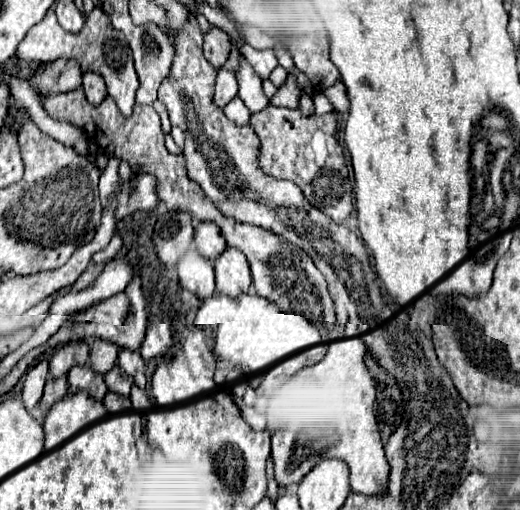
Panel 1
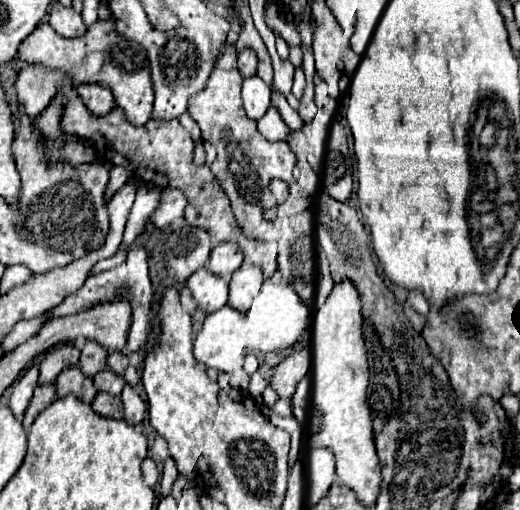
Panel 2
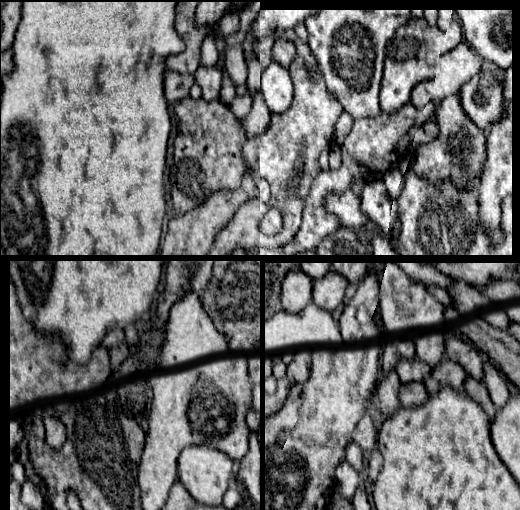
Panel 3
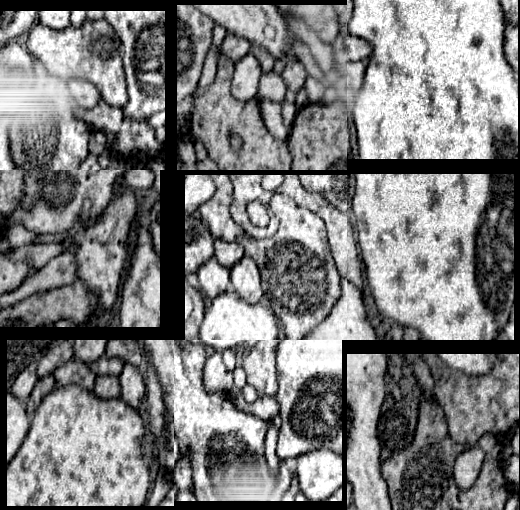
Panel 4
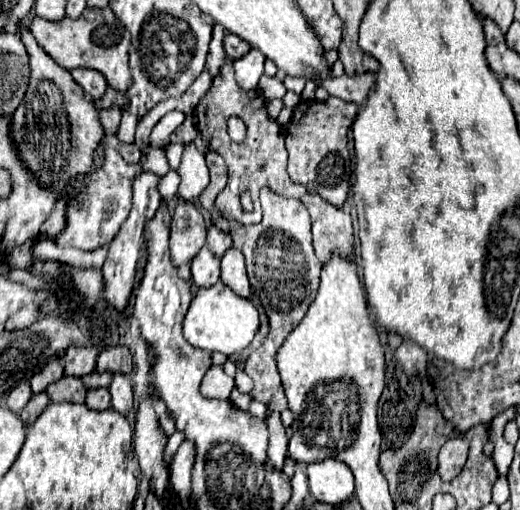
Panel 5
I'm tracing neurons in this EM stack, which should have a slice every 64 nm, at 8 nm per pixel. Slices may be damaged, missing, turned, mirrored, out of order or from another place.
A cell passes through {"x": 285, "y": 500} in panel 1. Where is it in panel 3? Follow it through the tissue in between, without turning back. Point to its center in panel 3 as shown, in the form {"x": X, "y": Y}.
{"x": 231, "y": 499}

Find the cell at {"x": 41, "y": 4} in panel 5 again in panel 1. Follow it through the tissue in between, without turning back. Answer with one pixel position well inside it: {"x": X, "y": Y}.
{"x": 69, "y": 16}

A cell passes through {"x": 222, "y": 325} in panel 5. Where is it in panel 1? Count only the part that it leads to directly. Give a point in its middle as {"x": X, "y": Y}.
{"x": 272, "y": 339}

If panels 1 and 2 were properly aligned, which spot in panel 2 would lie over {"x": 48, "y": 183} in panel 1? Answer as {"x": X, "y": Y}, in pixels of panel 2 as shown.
{"x": 42, "y": 195}

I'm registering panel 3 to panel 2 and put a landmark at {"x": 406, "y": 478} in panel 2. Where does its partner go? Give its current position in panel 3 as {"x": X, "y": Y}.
{"x": 121, "y": 475}

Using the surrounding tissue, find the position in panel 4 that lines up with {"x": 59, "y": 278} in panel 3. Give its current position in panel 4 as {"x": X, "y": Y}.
{"x": 470, "y": 277}

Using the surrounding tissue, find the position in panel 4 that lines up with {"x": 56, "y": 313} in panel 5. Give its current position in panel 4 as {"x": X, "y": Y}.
{"x": 42, "y": 290}

